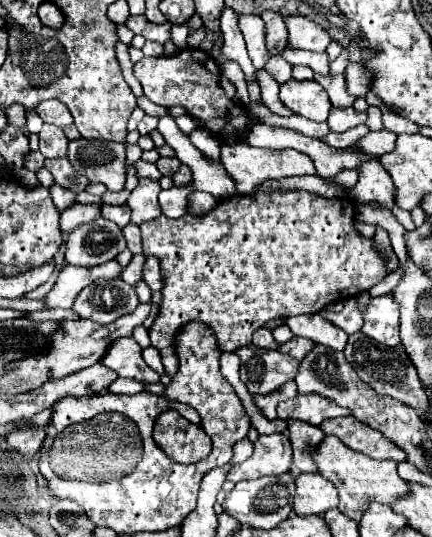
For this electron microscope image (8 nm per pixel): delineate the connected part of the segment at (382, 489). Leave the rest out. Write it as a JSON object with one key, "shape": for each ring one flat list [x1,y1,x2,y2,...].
{"shape":[[325,435,325,439,321,441,321,447,317,447,317,451,309,451,309,453,311,453,311,459,317,463,319,473,329,477,333,481,333,485,337,487,339,511,353,521,361,519,367,503,377,501,383,505,393,505,393,501,407,491,407,485,397,475,397,465,393,461,373,461,367,455,361,455,361,453,349,449,335,435]]}

